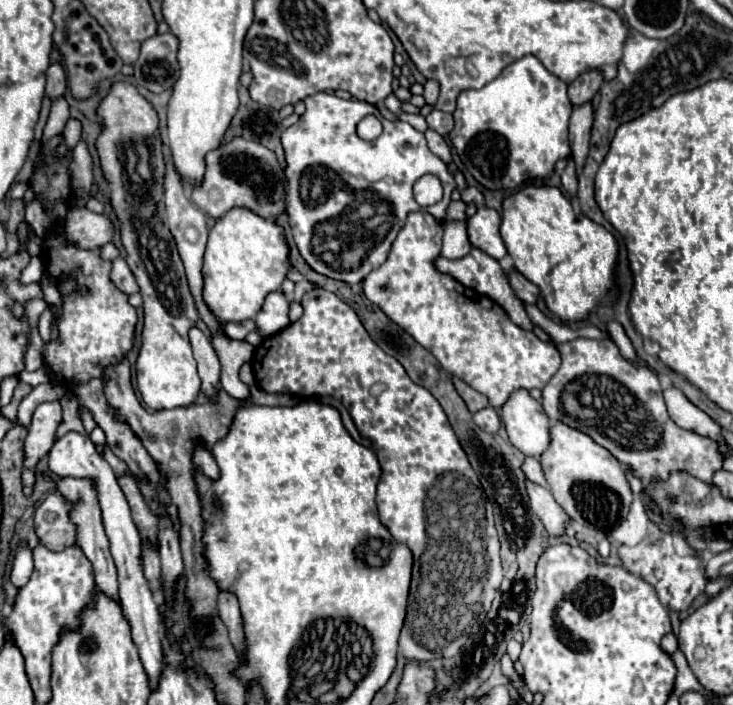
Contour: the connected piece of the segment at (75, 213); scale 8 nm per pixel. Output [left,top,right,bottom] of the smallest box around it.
[65,208,113,248]

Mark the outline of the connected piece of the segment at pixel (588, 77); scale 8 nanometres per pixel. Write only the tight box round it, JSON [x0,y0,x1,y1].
[569,70,603,106]

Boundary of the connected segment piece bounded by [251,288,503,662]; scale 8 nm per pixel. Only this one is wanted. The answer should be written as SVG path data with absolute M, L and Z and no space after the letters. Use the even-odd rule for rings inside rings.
M313 288L311 292L307 292L303 296L303 316L289 324L285 330L281 330L279 334L263 340L257 348L255 348L255 354L251 358L251 366L253 366L253 374L255 374L255 380L259 384L261 390L265 392L277 392L277 394L289 394L289 396L303 396L303 398L317 398L317 396L333 396L337 400L341 400L345 404L345 408L349 410L359 434L363 438L367 438L371 442L371 448L373 452L377 454L379 458L379 464L381 464L381 478L379 478L379 484L377 484L377 508L379 508L379 520L381 524L393 534L393 538L399 542L399 544L405 544L411 552L413 552L413 558L419 558L413 562L413 578L411 578L411 592L409 592L409 606L407 606L407 612L441 612L443 610L443 604L445 604L445 612L441 612L441 622L439 626L403 626L401 630L401 638L399 638L399 650L405 658L409 660L419 660L419 662L427 662L427 660L435 660L435 658L451 658L457 654L457 650L461 650L461 646L465 646L465 642L479 630L479 622L483 618L467 618L467 612L463 610L489 610L491 608L491 602L495 598L495 592L499 590L499 584L503 580L503 568L501 568L501 560L499 560L499 538L497 538L497 530L495 530L494 509L491 502L487 499L486 494L481 488L481 482L477 480L477 474L473 472L469 460L467 460L467 454L465 450L461 448L459 444L459 438L455 436L449 420L447 420L447 414L443 412L441 404L437 402L437 398L433 398L433 394L429 394L429 390L425 390L423 386L415 384L405 368L389 354L385 354L367 334L367 330L363 328L361 320L357 318L357 314L353 312L353 308L349 308L343 300L339 300L333 292L327 292L323 288ZM447 588L449 588L449 594L451 596L457 596L457 602L465 604L463 608L459 610L449 610L449 596L447 596Z

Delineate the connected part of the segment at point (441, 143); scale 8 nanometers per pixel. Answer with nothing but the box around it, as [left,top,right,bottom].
[425,130,451,164]

